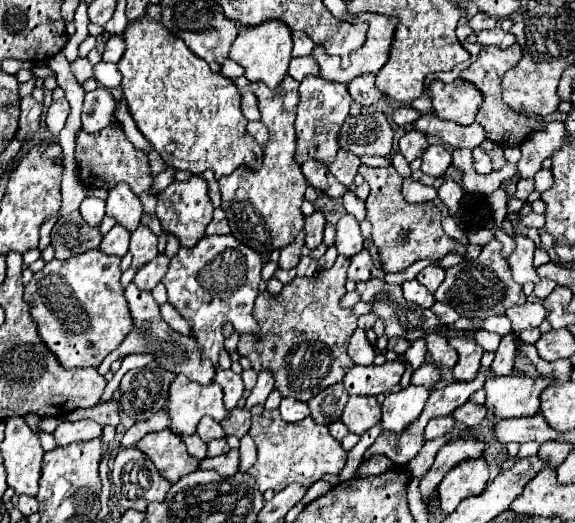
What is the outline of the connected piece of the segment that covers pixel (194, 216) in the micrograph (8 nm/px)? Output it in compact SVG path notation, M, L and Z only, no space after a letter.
M192 175L188 181L172 181L158 197L158 205L156 205L156 217L162 223L162 229L166 233L172 233L180 239L182 247L194 247L198 243L198 239L204 237L204 231L208 227L208 223L212 221L212 203L208 197L208 185L200 175Z

